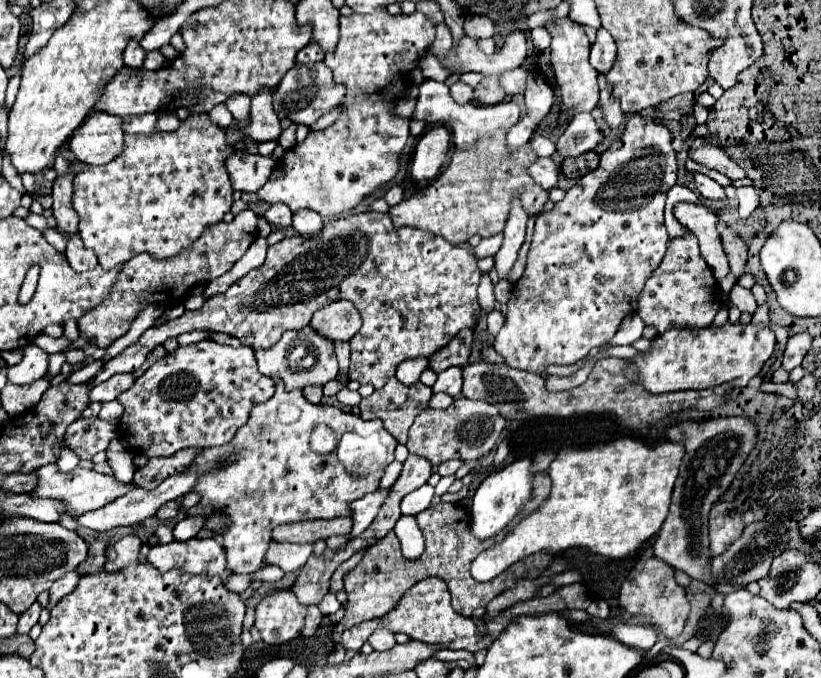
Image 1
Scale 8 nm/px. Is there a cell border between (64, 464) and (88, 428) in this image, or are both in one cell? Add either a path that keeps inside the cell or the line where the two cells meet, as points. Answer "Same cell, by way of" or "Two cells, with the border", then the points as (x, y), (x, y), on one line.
Two cells, with the border (63, 441), (77, 454), (77, 457), (79, 457), (80, 460)

